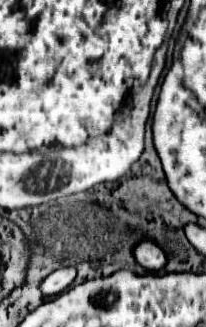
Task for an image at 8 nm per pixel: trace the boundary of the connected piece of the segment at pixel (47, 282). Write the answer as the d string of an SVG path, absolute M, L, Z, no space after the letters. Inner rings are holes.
M63 267L63 269L57 269L51 275L47 275L41 281L39 289L45 297L53 297L53 295L63 293L73 283L73 279L75 279L75 267Z

